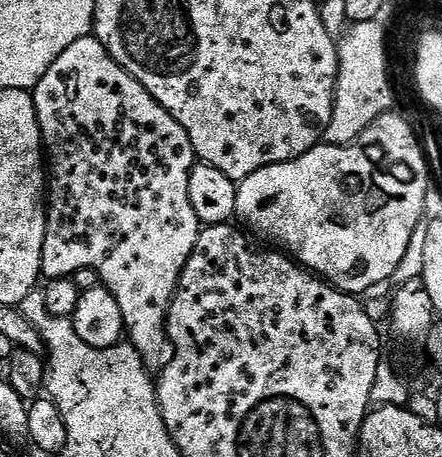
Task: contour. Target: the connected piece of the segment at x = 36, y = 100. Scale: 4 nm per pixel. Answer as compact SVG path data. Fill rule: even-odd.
M86 37L75 41L75 45L67 45L63 53L43 73L43 77L38 81L32 92L33 104L37 110L37 120L41 130L41 141L44 150L47 152L47 214L45 216L45 240L43 241L43 257L41 258L41 274L46 280L63 279L71 277L79 269L95 269L99 273L103 286L114 295L119 303L119 310L124 323L124 334L128 342L133 344L133 348L139 352L145 366L149 369L157 369L166 362L170 354L169 332L165 330L165 319L169 315L169 306L173 300L173 294L177 288L179 277L195 249L195 241L199 234L199 224L195 209L191 209L191 197L189 196L189 174L195 166L195 156L191 137L147 93L147 89L135 77L131 77L125 72L124 67L110 57L107 49L95 37Z

